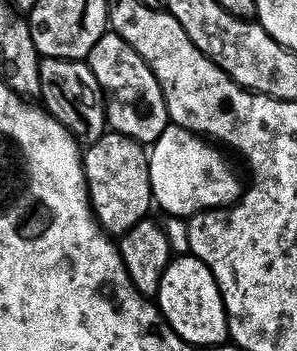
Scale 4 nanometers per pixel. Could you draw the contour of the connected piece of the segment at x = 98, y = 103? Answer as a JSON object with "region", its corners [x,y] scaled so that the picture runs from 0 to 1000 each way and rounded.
{"region":[[[138,168],[131,185],[131,242],[138,265],[135,291],[172,333],[185,333],[185,345],[199,345],[199,356],[212,356],[229,368],[232,382],[259,399],[263,410],[296,413],[333,402],[333,390],[354,382],[360,353],[354,345],[354,265],[343,259],[333,231],[320,219],[320,208],[306,208],[296,177],[266,168]]]}

